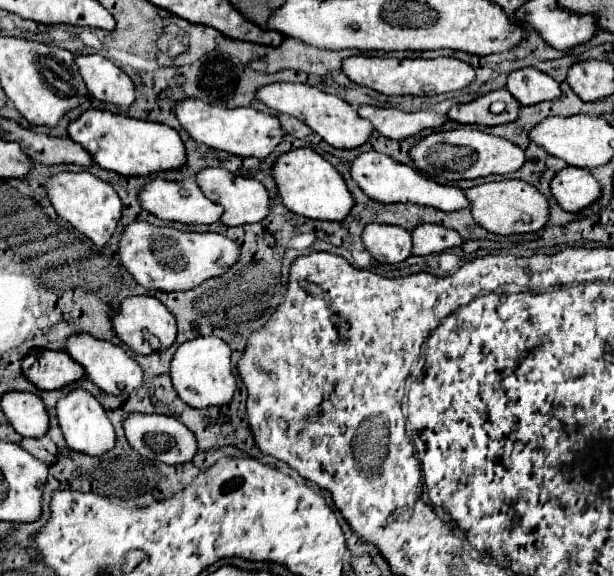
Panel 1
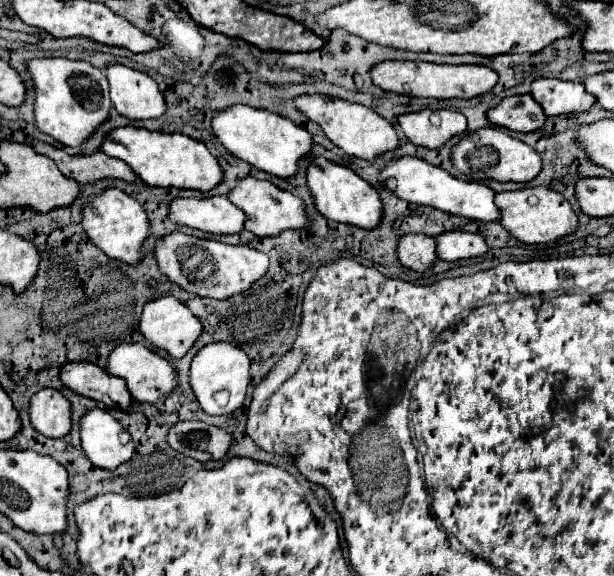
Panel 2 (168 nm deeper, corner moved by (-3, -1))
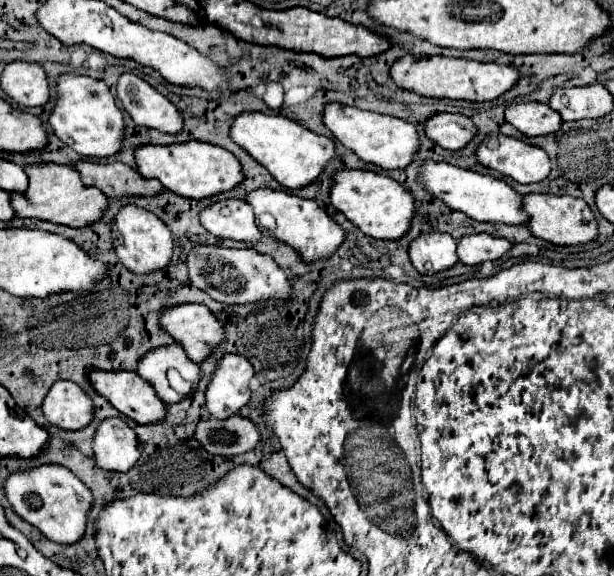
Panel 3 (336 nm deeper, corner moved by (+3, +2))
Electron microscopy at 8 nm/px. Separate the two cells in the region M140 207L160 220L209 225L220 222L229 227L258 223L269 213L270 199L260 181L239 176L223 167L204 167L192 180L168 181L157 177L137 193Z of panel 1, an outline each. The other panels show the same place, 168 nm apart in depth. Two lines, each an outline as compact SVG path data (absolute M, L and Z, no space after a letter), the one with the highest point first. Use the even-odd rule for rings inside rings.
M221 166L204 167L196 172L193 180L205 197L221 206L223 213L220 215L220 223L225 226L258 223L265 219L270 211L268 192L260 181L230 173Z
M157 177L142 185L142 188L137 193L137 198L143 210L164 221L209 225L220 222L220 215L223 213L221 206L205 197L203 192L200 192L193 179L168 181Z

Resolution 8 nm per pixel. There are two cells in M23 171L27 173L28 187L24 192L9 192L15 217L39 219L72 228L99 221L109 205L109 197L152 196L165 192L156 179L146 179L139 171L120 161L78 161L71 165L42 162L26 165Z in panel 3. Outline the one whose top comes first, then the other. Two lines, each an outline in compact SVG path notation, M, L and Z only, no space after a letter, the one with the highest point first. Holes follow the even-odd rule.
M78 161L70 166L80 174L84 185L99 189L106 198L121 198L127 195L152 196L165 192L162 184L156 179L146 179L139 171L120 161Z
M34 163L23 167L27 173L28 187L24 192L9 192L15 217L39 219L68 227L85 227L99 221L109 205L106 195L84 185L80 174L70 165L58 163Z

